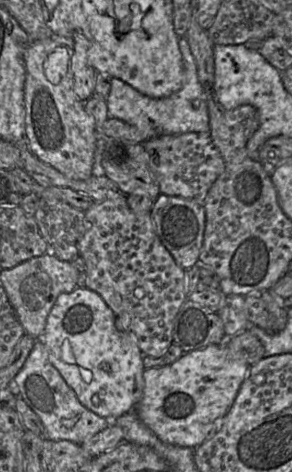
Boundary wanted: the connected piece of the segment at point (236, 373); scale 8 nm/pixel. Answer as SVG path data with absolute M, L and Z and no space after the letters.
M210 344L204 348L184 353L169 365L145 368L143 394L135 406L138 418L163 442L196 448L214 436L222 418L231 408L249 366L245 361L232 358L224 344Z

